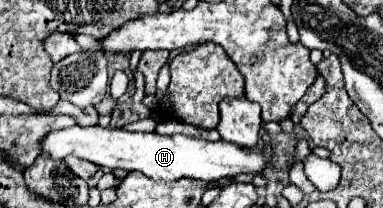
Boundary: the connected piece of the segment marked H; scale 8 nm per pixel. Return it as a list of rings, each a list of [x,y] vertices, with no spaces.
[[[71,126],[65,130],[51,132],[43,140],[43,152],[55,160],[77,156],[101,168],[109,168],[109,170],[117,170],[117,168],[123,168],[127,172],[137,170],[153,180],[173,182],[181,178],[193,178],[193,180],[203,180],[203,182],[217,182],[221,178],[235,178],[237,174],[261,174],[269,168],[289,170],[297,162],[305,162],[305,158],[311,154],[311,148],[305,140],[301,140],[291,154],[263,156],[251,150],[241,150],[237,144],[225,142],[225,140],[209,142],[209,140],[191,138],[185,134],[161,136],[157,132],[143,134],[143,132],[129,132],[125,128],[113,130],[113,128],[101,128],[101,126],[91,126],[91,128]]]

